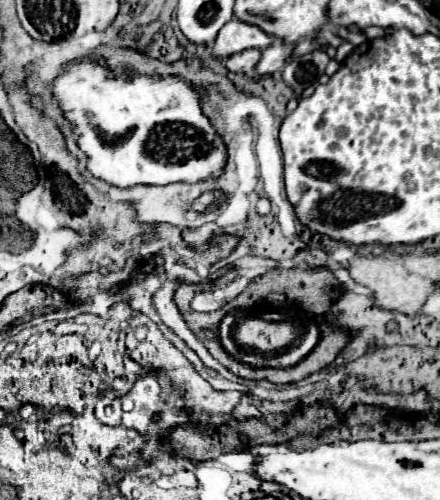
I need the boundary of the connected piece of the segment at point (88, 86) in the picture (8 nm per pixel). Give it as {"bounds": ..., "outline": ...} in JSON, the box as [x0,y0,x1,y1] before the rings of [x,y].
{"bounds":[54,60,226,186],"outline":[[[78,60],[72,62],[62,74],[54,80],[54,96],[60,102],[60,108],[64,110],[66,118],[76,126],[76,132],[80,134],[80,148],[88,156],[88,168],[96,178],[102,178],[114,186],[134,186],[134,184],[170,184],[170,182],[202,182],[202,180],[216,180],[226,166],[226,146],[222,138],[218,138],[218,132],[210,126],[210,120],[200,110],[200,90],[192,84],[180,80],[180,78],[148,78],[148,76],[126,76],[126,74],[114,74],[110,72],[102,62],[98,60]]]}

